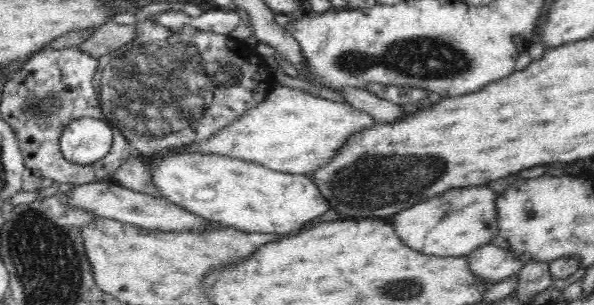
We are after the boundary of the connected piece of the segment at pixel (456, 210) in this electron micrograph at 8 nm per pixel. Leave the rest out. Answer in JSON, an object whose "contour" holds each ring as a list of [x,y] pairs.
{"contour":[[[487,184],[449,188],[441,195],[399,211],[388,221],[399,239],[412,250],[439,257],[467,256],[491,244],[491,239],[497,235],[497,197]]]}

